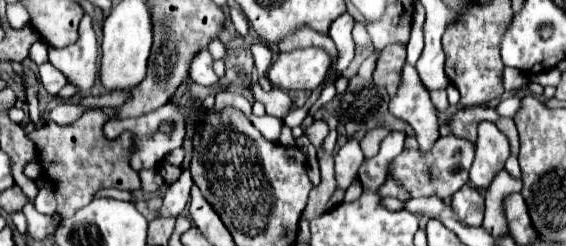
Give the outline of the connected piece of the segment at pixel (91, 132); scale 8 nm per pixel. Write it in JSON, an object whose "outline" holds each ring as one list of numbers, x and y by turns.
{"outline":[[89,110,77,122,59,126,55,122,47,122,43,128,33,130,29,138,37,146,39,160,43,162,43,176,57,184,57,200,59,212,67,218,73,216,79,208,87,206,93,194,101,188,117,188,117,190,139,190,141,184,137,182,137,172,131,168,129,160,133,156,133,134,123,132,117,140,107,140,103,136,103,124,107,116,99,110]]}

